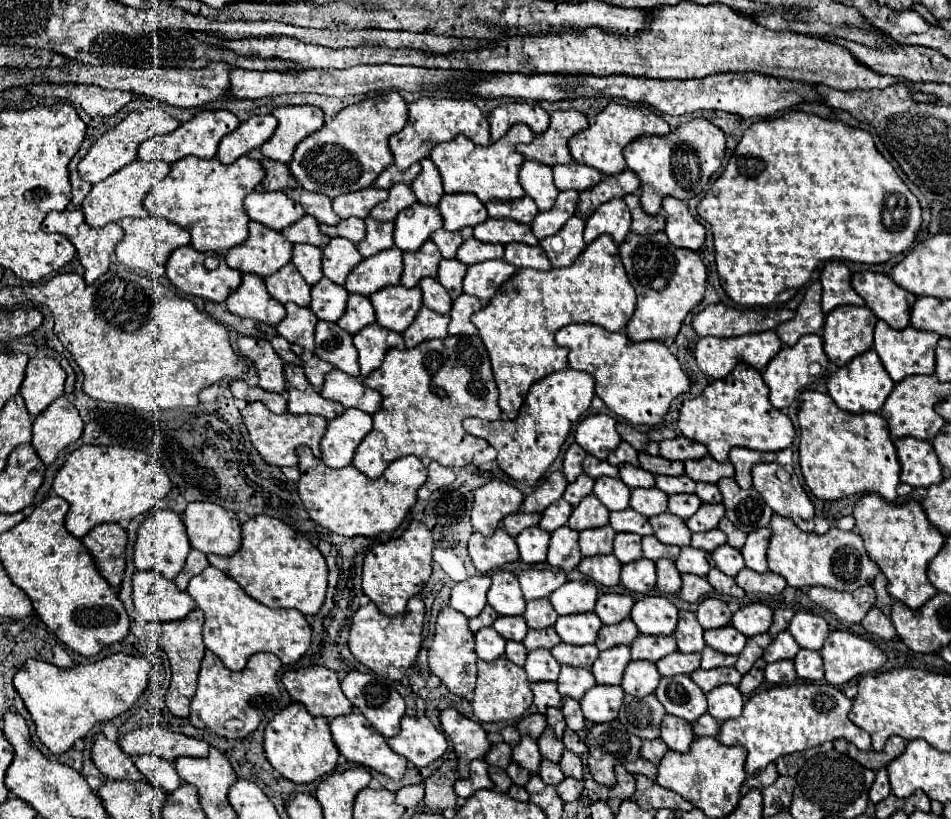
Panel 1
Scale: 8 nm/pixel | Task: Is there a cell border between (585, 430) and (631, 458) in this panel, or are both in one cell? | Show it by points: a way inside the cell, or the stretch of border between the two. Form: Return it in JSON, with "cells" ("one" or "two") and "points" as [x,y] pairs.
{"cells":"two","points":[[607,461],[607,458],[613,453],[613,450],[616,450],[619,447],[619,444],[621,444],[622,441]]}

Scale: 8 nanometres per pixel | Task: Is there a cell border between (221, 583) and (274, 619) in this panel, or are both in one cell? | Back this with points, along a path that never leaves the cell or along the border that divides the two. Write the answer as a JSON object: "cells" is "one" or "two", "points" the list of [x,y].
{"cells":"one","points":[[242,604]]}

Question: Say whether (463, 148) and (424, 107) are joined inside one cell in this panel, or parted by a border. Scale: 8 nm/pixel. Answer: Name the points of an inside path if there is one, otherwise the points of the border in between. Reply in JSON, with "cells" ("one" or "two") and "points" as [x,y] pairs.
{"cells":"two","points":[[430,158],[431,150],[435,146],[443,142],[450,142],[460,135],[466,136],[479,146],[488,146],[492,141]]}

